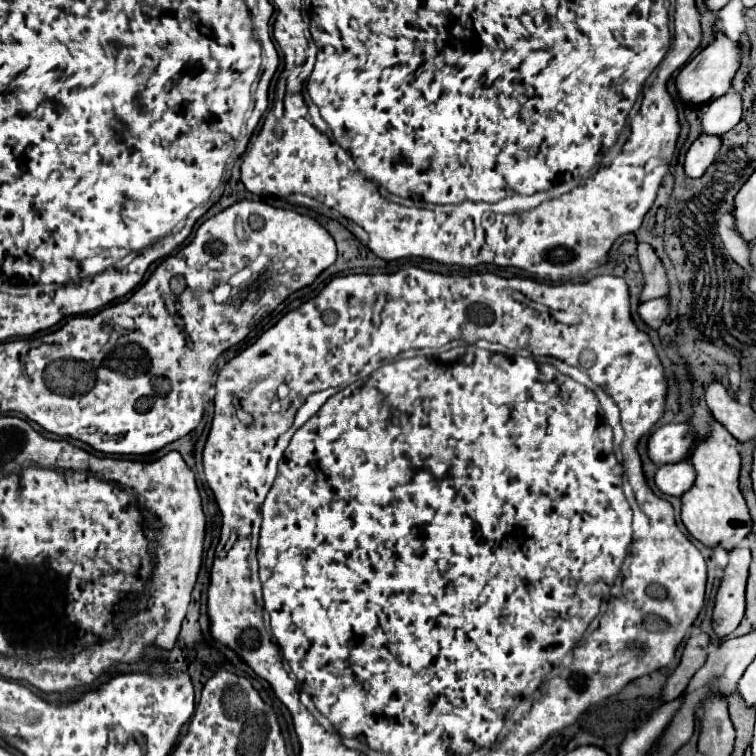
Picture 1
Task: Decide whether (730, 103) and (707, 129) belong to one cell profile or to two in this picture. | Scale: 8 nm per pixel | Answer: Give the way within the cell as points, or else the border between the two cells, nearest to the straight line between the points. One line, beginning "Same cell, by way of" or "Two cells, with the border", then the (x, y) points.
Same cell, by way of (715, 115)

